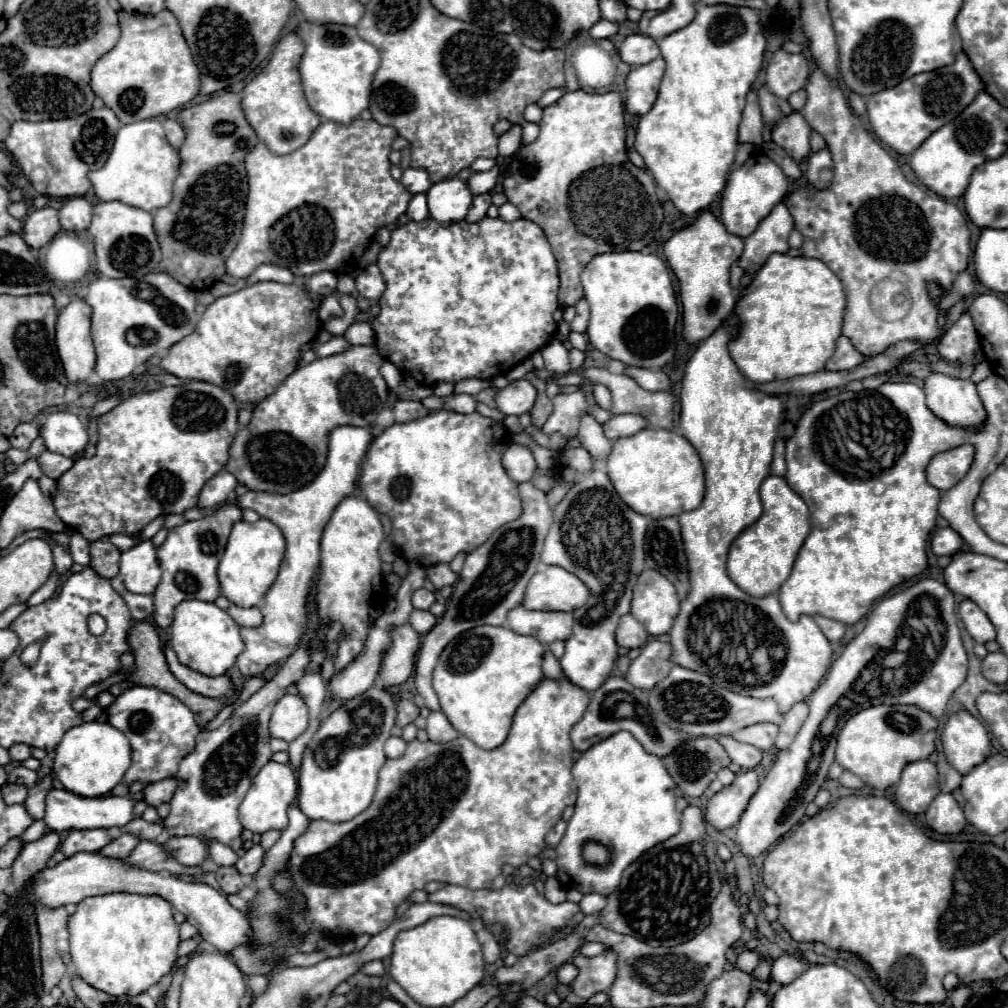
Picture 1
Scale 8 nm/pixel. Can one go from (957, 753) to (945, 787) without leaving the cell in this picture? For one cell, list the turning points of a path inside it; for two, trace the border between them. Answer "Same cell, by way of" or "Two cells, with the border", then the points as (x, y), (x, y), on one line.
Two cells, with the border (941, 752), (945, 755), (945, 758), (947, 758), (947, 762), (954, 769), (956, 769), (956, 771), (960, 773), (960, 775), (963, 776)

